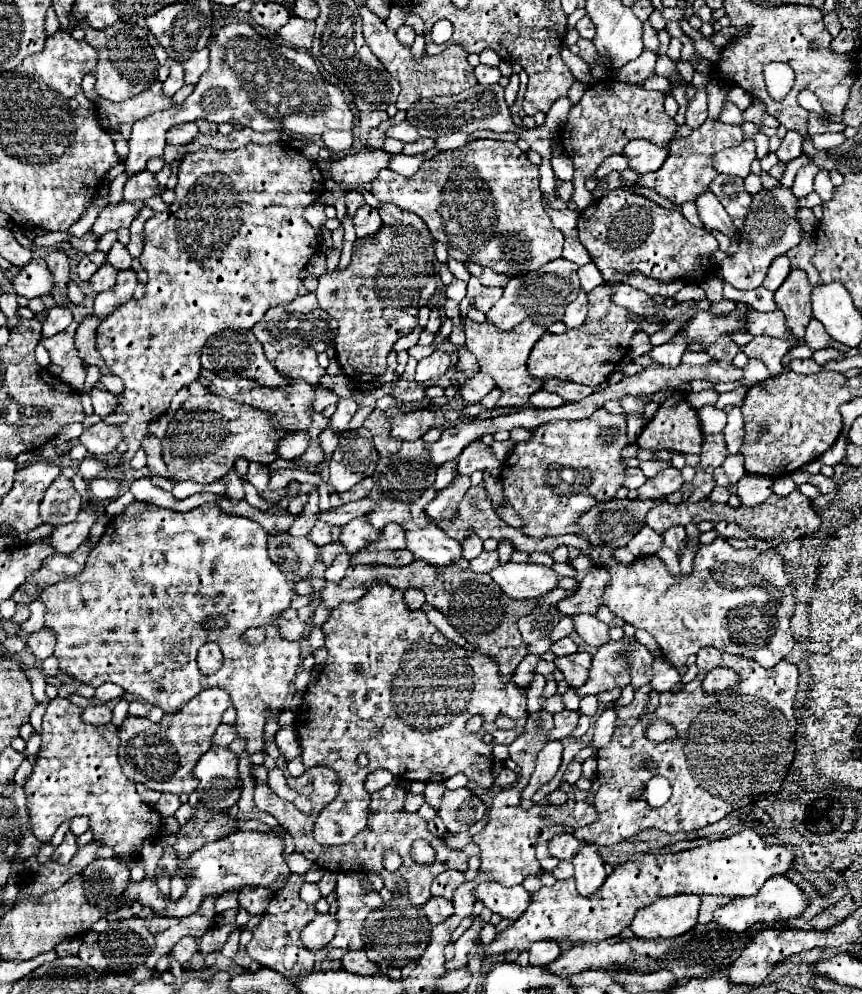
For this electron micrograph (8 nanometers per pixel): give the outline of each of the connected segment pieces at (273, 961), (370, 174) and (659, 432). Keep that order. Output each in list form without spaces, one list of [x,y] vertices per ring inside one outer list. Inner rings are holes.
[[[292,876],[286,882],[286,886],[274,894],[274,898],[268,904],[266,914],[260,918],[260,924],[252,932],[254,936],[252,936],[250,944],[246,946],[246,952],[248,952],[248,956],[254,962],[258,962],[264,968],[276,970],[276,972],[280,972],[286,978],[300,976],[300,972],[312,972],[314,970],[314,954],[312,954],[312,950],[308,950],[302,944],[300,932],[302,932],[302,928],[308,922],[314,920],[316,908],[310,906],[310,904],[306,904],[304,900],[300,900],[300,896],[298,896],[298,888],[300,886],[296,886],[298,882],[302,886],[302,880],[296,878],[296,876]]]
[[[360,150],[332,164],[318,162],[318,168],[326,170],[336,182],[336,186],[330,190],[330,198],[326,200],[326,204],[334,204],[344,192],[350,190],[350,186],[372,182],[378,176],[380,168],[388,168],[390,158],[392,154],[386,154],[384,150]]]
[[[682,392],[672,394],[672,398],[668,398],[658,408],[654,418],[644,426],[636,444],[640,448],[648,448],[648,450],[666,448],[666,450],[672,450],[672,452],[682,452],[682,454],[700,454],[700,450],[702,450],[702,432],[700,432],[696,410],[686,402],[686,394],[682,394]]]

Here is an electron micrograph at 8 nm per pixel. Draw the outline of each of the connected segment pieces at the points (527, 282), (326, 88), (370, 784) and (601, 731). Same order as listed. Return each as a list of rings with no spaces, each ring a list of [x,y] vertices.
[[[560,258],[560,260],[548,262],[546,266],[542,266],[536,272],[528,272],[526,276],[510,278],[508,286],[504,288],[504,296],[490,308],[486,318],[492,324],[496,324],[500,330],[512,330],[524,320],[532,320],[532,322],[536,322],[544,328],[548,328],[550,324],[562,320],[566,306],[570,302],[574,302],[578,292],[580,292],[576,266],[574,266],[574,272],[568,270],[568,266],[570,264]]]
[[[244,22],[226,24],[214,32],[208,50],[210,66],[186,102],[150,114],[134,124],[130,136],[132,142],[128,140],[130,154],[124,160],[124,172],[128,178],[146,170],[146,162],[152,156],[162,156],[166,130],[182,122],[230,122],[258,132],[282,130],[304,138],[306,134],[320,136],[326,130],[352,130],[354,114],[344,94],[324,80],[308,52],[276,44],[274,40],[256,34],[256,30]]]
[[[374,770],[374,772],[368,774],[364,786],[372,794],[372,792],[376,792],[376,790],[388,786],[388,784],[398,784],[398,778],[394,774],[390,774],[388,770]]]
[[[612,706],[612,708],[606,708],[600,716],[598,716],[598,720],[596,720],[596,726],[594,726],[594,738],[592,738],[592,746],[596,748],[596,750],[600,750],[600,748],[604,748],[604,746],[608,746],[608,742],[610,742],[610,738],[612,738],[612,732],[614,732],[614,722],[616,722],[616,706]]]

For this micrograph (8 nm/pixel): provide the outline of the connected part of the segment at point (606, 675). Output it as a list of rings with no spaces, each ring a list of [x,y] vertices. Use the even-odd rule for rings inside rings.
[[[610,640],[608,644],[600,646],[598,652],[594,654],[592,668],[590,668],[590,678],[588,682],[576,690],[578,698],[590,696],[590,694],[600,694],[612,688],[626,688],[630,684],[628,676],[628,644],[614,642]]]

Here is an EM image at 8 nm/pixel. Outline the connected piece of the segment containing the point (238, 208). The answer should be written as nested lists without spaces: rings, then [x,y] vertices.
[[[248,144],[244,148],[232,150],[232,152],[218,152],[212,148],[204,148],[196,154],[188,154],[182,162],[180,162],[180,170],[178,170],[178,184],[174,188],[176,192],[176,202],[172,206],[168,206],[168,210],[154,214],[152,218],[148,218],[146,228],[144,228],[144,250],[140,256],[140,266],[146,270],[148,274],[148,284],[146,284],[146,292],[142,300],[130,300],[128,304],[120,306],[112,316],[108,316],[104,322],[100,322],[98,330],[96,330],[96,350],[102,354],[102,358],[106,360],[108,368],[112,370],[112,374],[120,376],[124,380],[124,402],[118,404],[116,412],[124,412],[128,414],[128,422],[122,424],[122,432],[128,440],[128,452],[122,456],[122,462],[128,462],[134,452],[140,448],[142,438],[146,436],[146,428],[148,424],[156,418],[166,414],[166,410],[170,408],[170,400],[172,396],[192,384],[198,374],[200,374],[200,352],[204,346],[204,340],[224,328],[232,328],[232,330],[250,330],[266,312],[268,308],[276,306],[276,304],[286,304],[298,298],[298,284],[300,284],[300,270],[310,262],[310,258],[318,252],[320,244],[318,244],[318,236],[314,232],[314,228],[304,220],[302,212],[306,206],[314,204],[322,192],[324,192],[324,180],[320,170],[316,168],[316,164],[312,164],[308,158],[304,158],[298,150],[292,150],[288,146],[280,146],[280,144],[270,144],[270,146],[260,146],[260,144]]]

